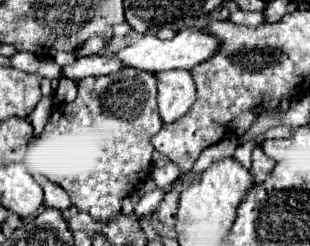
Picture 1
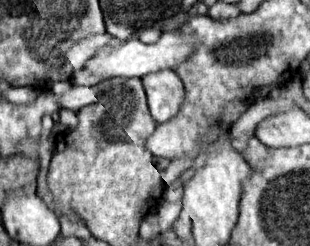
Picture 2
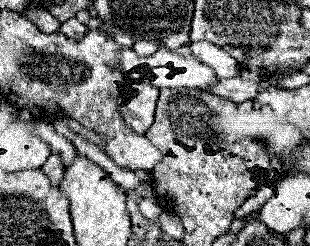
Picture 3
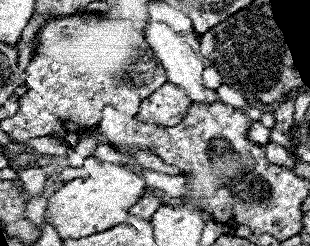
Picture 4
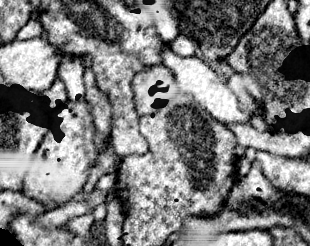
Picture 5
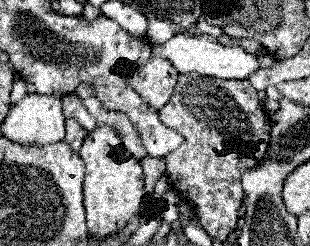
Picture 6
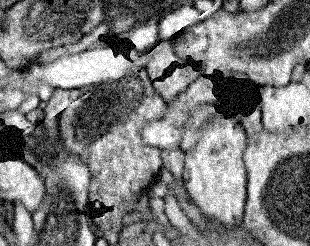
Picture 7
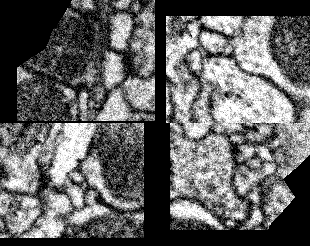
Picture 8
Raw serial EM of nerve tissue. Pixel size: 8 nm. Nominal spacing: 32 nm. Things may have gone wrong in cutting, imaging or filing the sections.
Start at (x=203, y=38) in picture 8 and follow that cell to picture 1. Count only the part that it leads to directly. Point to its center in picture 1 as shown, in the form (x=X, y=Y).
(x=261, y=165)

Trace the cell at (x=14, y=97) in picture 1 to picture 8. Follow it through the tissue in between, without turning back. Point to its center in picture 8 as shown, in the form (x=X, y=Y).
(x=49, y=228)

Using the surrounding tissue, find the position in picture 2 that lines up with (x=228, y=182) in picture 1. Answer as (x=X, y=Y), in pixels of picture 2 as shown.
(x=229, y=177)

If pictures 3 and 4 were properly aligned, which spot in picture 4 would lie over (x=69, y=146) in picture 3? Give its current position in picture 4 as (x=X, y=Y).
(x=155, y=188)

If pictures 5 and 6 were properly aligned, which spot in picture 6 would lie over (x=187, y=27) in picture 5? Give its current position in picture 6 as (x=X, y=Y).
(x=153, y=13)

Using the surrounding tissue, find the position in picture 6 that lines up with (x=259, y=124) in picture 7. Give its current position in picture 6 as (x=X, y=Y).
(x=67, y=132)

